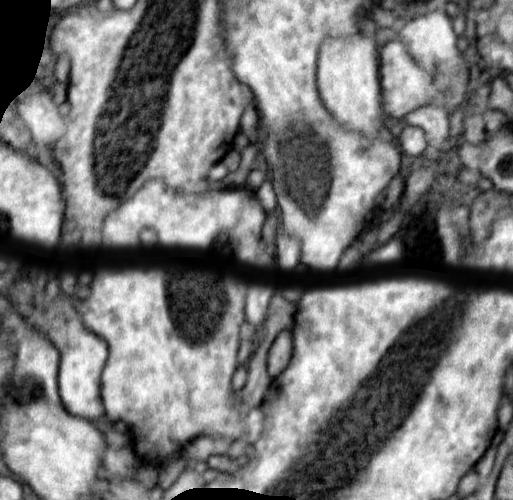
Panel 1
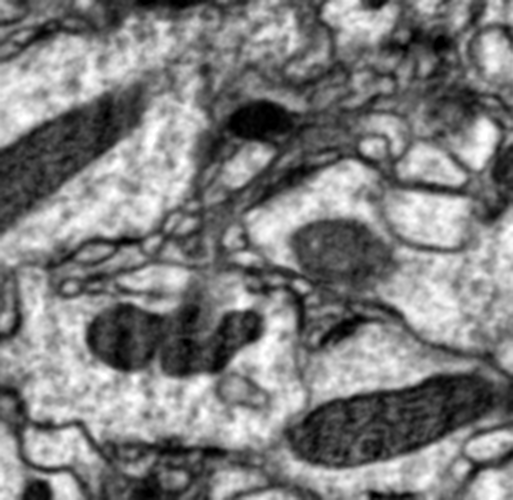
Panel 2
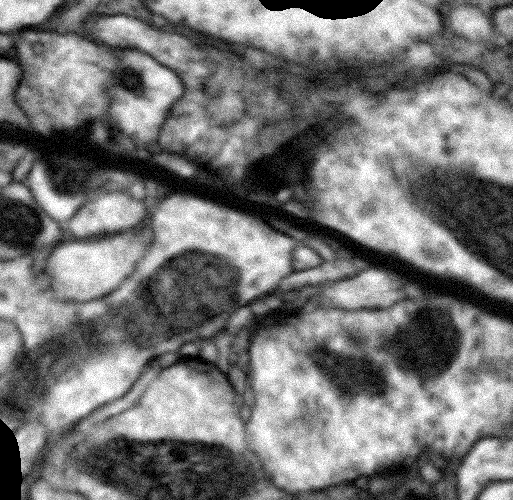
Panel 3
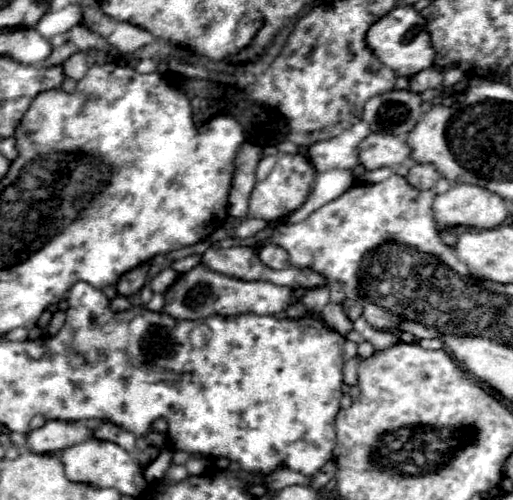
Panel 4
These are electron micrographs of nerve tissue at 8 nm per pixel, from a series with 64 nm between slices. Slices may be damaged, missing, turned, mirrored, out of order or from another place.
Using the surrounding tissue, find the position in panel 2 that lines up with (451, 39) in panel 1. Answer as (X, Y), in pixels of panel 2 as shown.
(480, 120)

